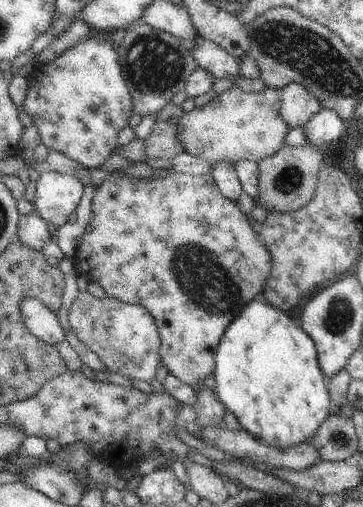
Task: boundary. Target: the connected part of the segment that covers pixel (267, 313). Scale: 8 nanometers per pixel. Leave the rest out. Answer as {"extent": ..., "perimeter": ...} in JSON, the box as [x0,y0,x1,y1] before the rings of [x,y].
{"extent":[214,294,333,449],"perimeter":[[[262,294],[227,327],[214,361],[217,399],[261,443],[278,449],[310,443],[333,412],[314,340]]]}

